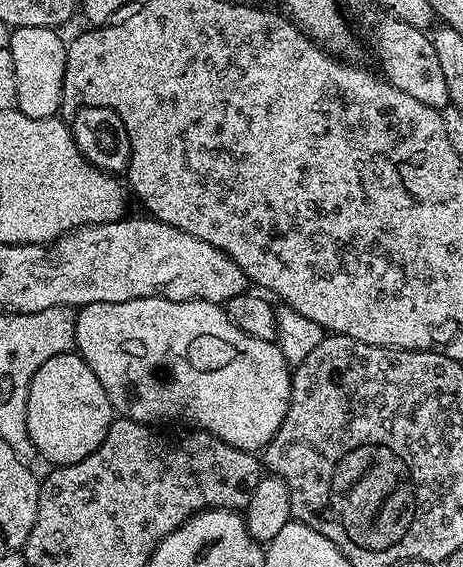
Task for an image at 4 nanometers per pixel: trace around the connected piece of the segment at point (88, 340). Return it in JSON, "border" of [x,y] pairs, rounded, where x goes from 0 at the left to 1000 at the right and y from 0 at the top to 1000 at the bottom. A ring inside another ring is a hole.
{"border":[[[307,524],[279,527],[270,534],[201,534],[181,538],[162,554],[162,616],[186,640],[218,668],[218,683],[227,683],[227,697],[235,697],[240,720],[255,734],[276,735],[283,743],[300,743],[309,750],[341,751],[341,743],[415,743],[423,758],[458,764],[469,774],[495,781],[514,792],[566,795],[598,767],[607,746],[616,739],[616,725],[624,725],[629,709],[631,653],[594,601],[575,601],[542,594],[521,577],[512,577],[495,563],[488,543],[449,531],[367,531],[354,524]]]}

